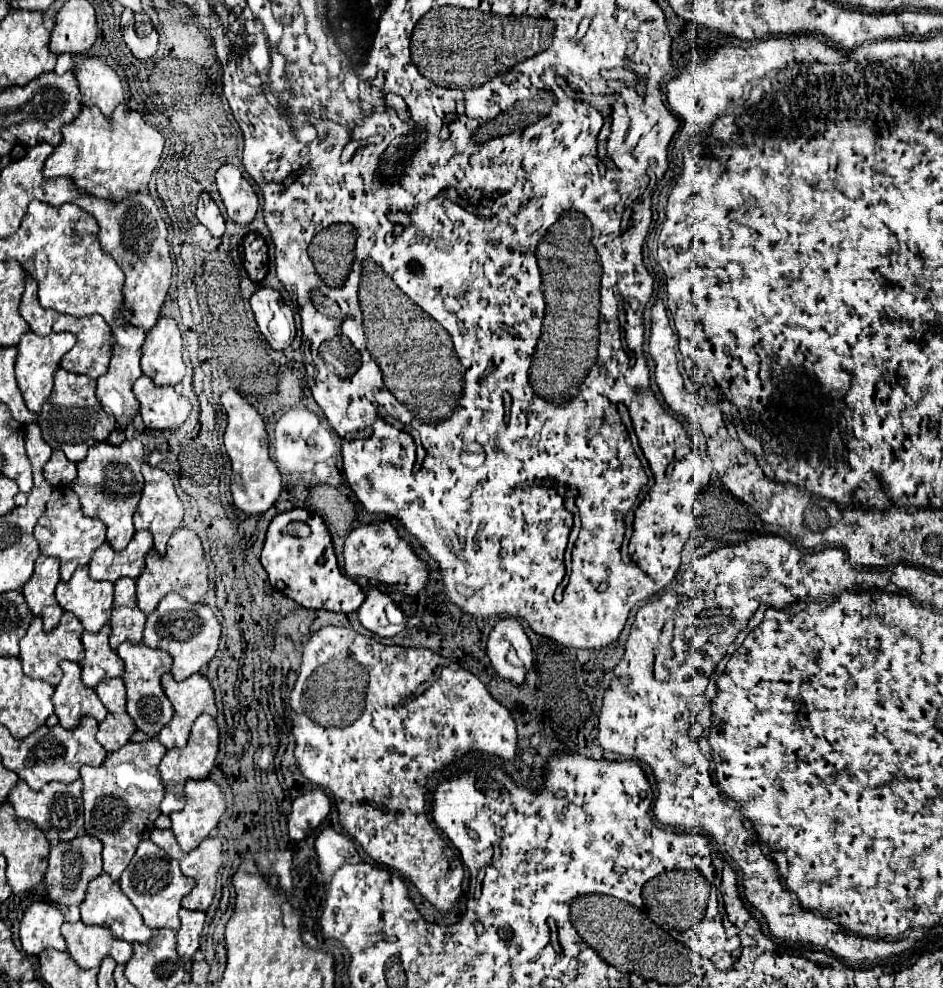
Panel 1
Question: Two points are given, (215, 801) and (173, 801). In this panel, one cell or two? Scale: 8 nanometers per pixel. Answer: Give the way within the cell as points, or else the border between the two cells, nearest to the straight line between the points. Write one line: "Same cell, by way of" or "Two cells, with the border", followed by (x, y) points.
Two cells, with the border (170, 816), (173, 812), (181, 811), (184, 808), (186, 800), (184, 793), (185, 784), (190, 781), (205, 780), (205, 778), (209, 777)

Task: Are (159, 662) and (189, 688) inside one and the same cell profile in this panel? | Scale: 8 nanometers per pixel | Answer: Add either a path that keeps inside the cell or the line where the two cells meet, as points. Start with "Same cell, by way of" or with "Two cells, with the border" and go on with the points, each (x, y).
Two cells, with the border (158, 738), (161, 730), (165, 729), (169, 722), (172, 722), (174, 716), (173, 705), (162, 687), (162, 677), (166, 673), (170, 673)

